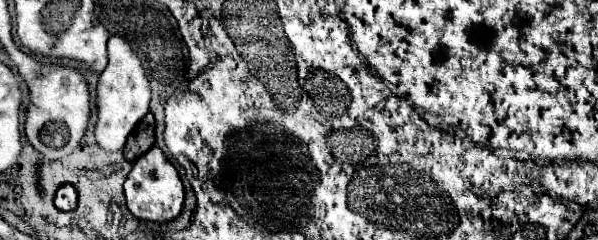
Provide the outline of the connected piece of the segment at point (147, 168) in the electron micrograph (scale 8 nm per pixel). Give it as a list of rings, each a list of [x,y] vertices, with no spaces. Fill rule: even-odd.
[[[153,145],[145,155],[141,155],[141,159],[133,163],[133,169],[125,181],[125,199],[127,199],[129,211],[137,219],[147,219],[157,223],[171,221],[181,213],[183,197],[185,197],[185,191],[183,191],[179,173],[157,145]]]

